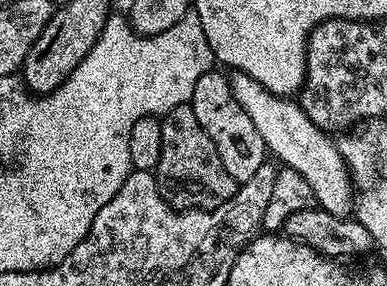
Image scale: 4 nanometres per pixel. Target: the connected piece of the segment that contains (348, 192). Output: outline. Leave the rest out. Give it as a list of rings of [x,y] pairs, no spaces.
[[[235,72],[230,77],[230,82],[237,102],[241,102],[245,114],[253,118],[253,126],[257,126],[261,133],[268,153],[272,157],[276,156],[274,159],[280,165],[292,168],[294,172],[301,174],[301,178],[305,178],[305,182],[309,182],[309,190],[313,190],[318,207],[334,216],[351,216],[353,185],[347,164],[339,152],[339,145],[334,139],[330,140],[327,137],[330,135],[307,117],[302,103],[265,90],[261,82],[249,78],[249,74],[244,72]]]

